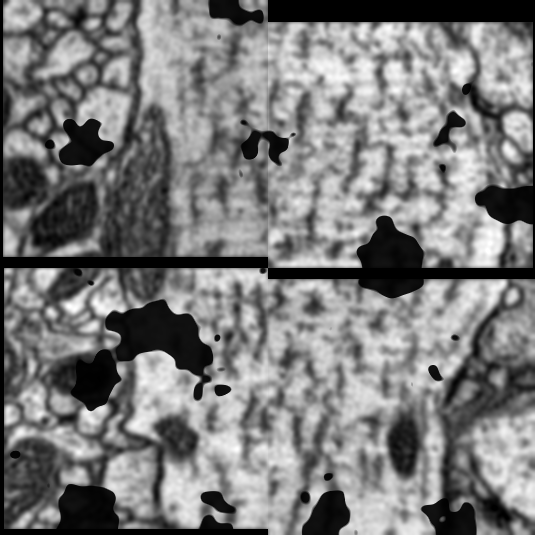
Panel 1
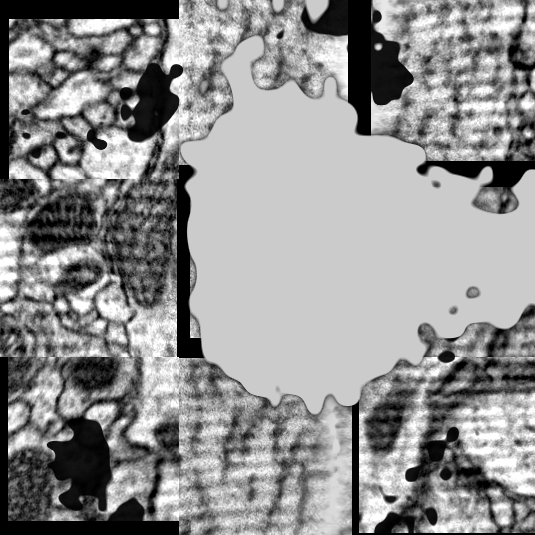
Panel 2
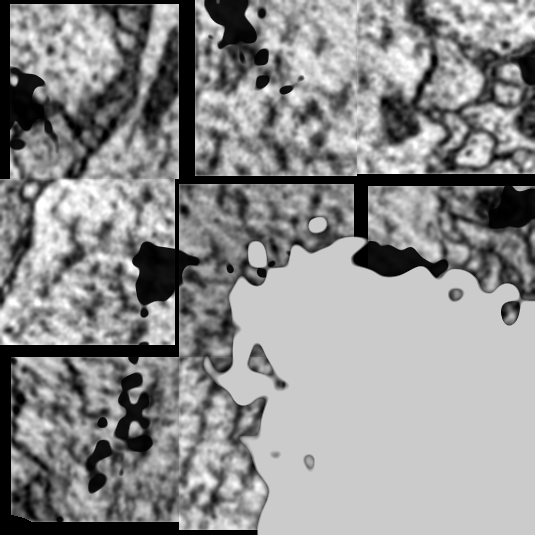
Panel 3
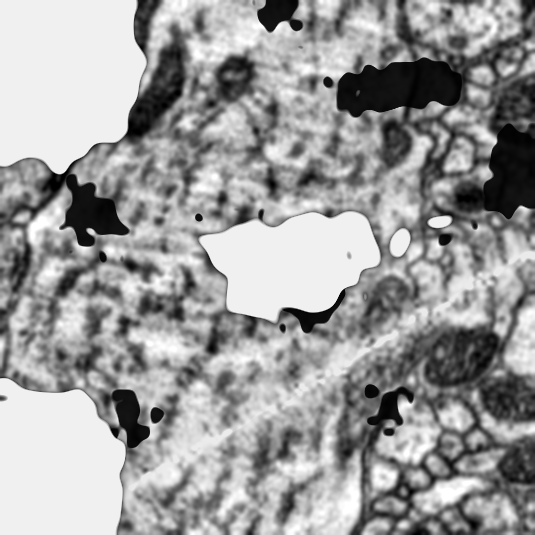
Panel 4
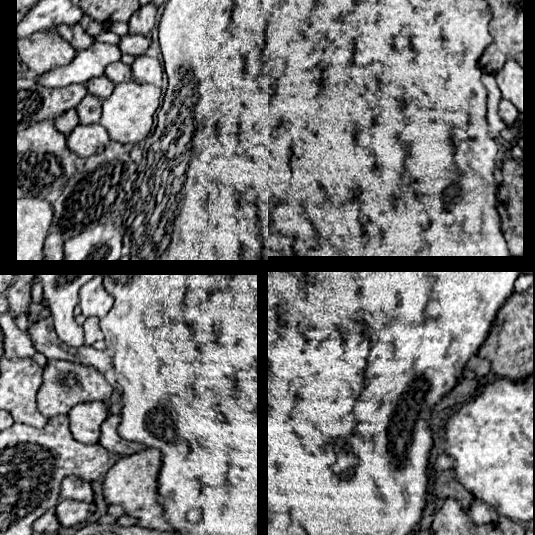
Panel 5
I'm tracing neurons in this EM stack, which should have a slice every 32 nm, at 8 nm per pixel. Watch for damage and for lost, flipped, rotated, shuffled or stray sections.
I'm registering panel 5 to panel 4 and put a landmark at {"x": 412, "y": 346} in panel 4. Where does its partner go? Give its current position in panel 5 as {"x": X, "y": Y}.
{"x": 137, "y": 184}

